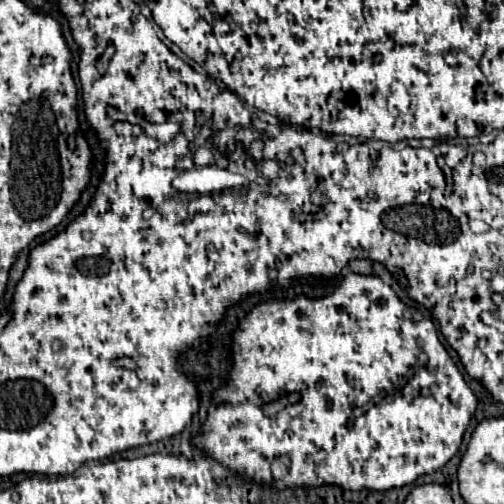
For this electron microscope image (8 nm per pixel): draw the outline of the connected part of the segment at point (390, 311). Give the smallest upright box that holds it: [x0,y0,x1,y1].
[194,273,476,491]

